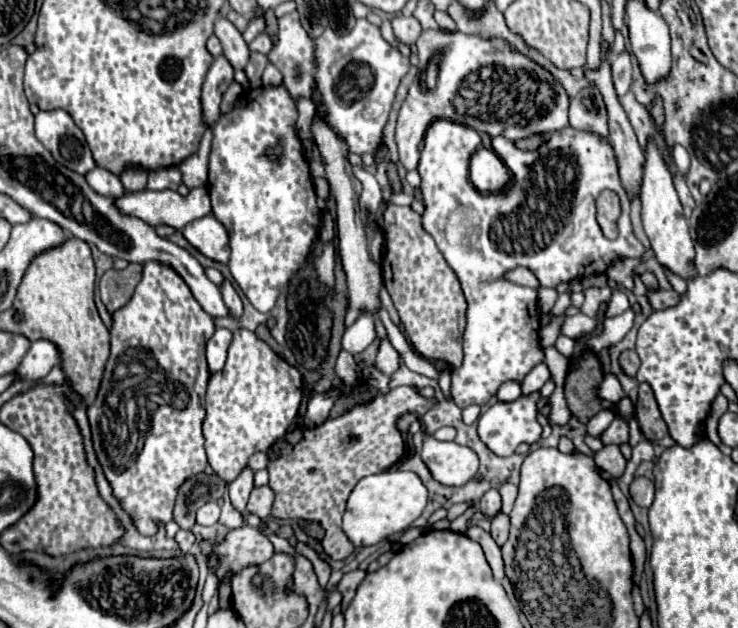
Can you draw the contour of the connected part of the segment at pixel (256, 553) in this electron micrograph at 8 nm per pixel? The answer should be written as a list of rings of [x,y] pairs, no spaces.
[[[244,526],[228,532],[224,542],[216,546],[212,542],[202,542],[202,550],[206,556],[210,556],[208,560],[210,568],[216,566],[216,556],[220,556],[220,564],[218,564],[220,580],[228,570],[236,574],[250,564],[266,562],[274,554],[270,540],[264,534],[260,534],[258,528],[252,526]]]

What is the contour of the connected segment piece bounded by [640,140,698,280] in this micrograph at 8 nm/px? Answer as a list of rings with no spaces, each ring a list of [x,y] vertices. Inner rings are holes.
[[[650,140],[644,156],[646,156],[646,162],[644,162],[640,200],[642,200],[642,224],[652,244],[652,252],[664,270],[670,270],[684,280],[696,278],[698,272],[694,270],[694,242],[688,232],[688,224],[686,224],[682,204],[678,200],[678,194],[672,182],[672,174],[656,148],[656,140]]]

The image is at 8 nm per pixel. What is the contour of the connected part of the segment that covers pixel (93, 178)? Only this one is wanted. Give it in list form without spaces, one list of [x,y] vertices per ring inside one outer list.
[[[94,168],[86,174],[86,182],[102,196],[110,196],[110,198],[118,198],[124,194],[122,182],[118,176],[114,176],[112,172],[108,172],[106,168]]]

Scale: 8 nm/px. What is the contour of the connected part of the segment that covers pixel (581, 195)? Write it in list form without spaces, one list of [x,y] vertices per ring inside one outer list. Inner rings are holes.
[[[436,120],[426,130],[424,148],[418,164],[418,172],[422,176],[422,202],[426,204],[422,226],[436,240],[438,250],[442,252],[450,268],[456,272],[468,302],[468,324],[464,330],[464,362],[458,370],[452,370],[452,398],[460,408],[466,408],[470,404],[488,404],[504,382],[522,382],[534,366],[544,362],[544,350],[538,338],[540,312],[536,306],[536,290],[506,280],[504,276],[508,270],[524,266],[534,272],[544,286],[556,288],[560,282],[576,280],[576,276],[586,278],[596,272],[602,274],[616,258],[642,258],[646,252],[632,232],[630,198],[618,178],[614,150],[604,140],[598,140],[598,136],[594,136],[592,132],[578,132],[566,126],[554,132],[544,148],[534,152],[516,148],[504,136],[492,138],[492,148],[498,156],[508,156],[508,170],[518,172],[518,180],[506,192],[486,196],[474,188],[468,172],[470,154],[480,146],[480,142],[482,140],[476,130],[450,120]],[[606,188],[618,194],[622,206],[616,240],[608,240],[596,220],[596,198]]]

